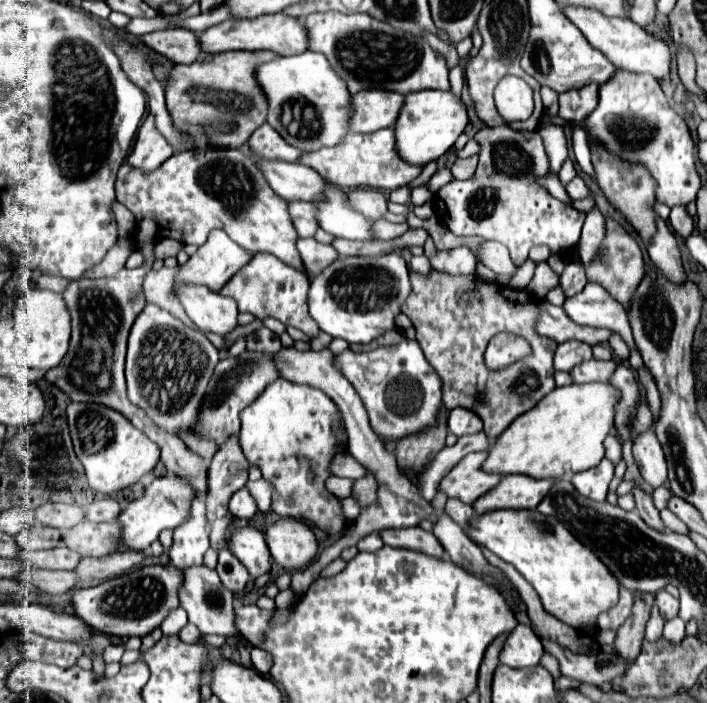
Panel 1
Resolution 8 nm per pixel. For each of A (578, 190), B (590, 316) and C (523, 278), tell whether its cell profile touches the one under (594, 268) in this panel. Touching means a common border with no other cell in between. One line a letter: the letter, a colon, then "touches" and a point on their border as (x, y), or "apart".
A: apart
B: touches (609, 293)
C: apart

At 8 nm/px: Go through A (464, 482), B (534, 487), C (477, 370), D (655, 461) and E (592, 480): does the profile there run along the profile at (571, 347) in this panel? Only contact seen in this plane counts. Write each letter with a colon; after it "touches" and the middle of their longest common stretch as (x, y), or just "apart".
A: apart
B: apart
C: touches (553, 358)
D: apart
E: apart

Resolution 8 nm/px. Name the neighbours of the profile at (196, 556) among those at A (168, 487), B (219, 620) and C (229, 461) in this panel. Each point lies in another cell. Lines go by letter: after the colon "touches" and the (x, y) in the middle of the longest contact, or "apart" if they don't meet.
A: touches (187, 516)
B: touches (191, 565)
C: touches (207, 523)

